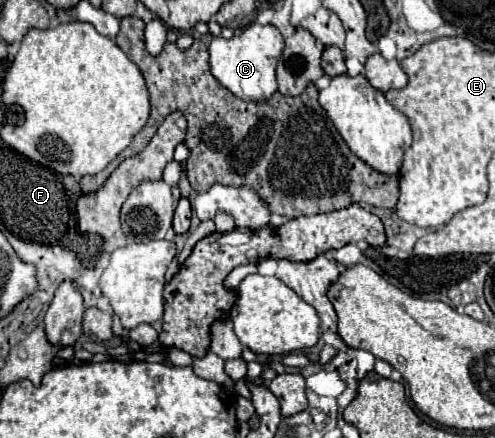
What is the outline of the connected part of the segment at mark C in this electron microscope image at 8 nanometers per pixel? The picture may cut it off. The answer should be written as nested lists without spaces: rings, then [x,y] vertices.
[[[250,24],[242,32],[234,34],[230,40],[222,36],[214,36],[208,44],[210,54],[210,72],[212,76],[228,88],[234,96],[250,102],[268,100],[276,92],[276,62],[284,50],[284,38],[276,26],[262,26],[262,24]]]

